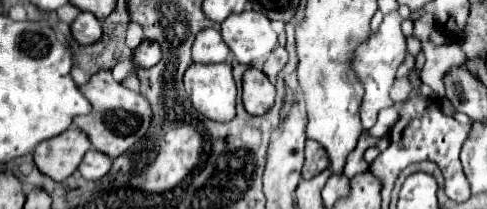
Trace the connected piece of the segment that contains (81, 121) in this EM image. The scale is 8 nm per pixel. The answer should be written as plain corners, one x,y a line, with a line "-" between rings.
101,70
101,72
93,74
91,80
85,86
81,86
79,90
91,102
93,110
87,116
75,118
73,126
83,130
89,136
93,148
97,148
99,152
107,154
109,158
117,158
147,134
147,130
151,126
151,118
153,118
147,98
141,92
133,92
133,90
125,88
123,84
115,82
111,72

